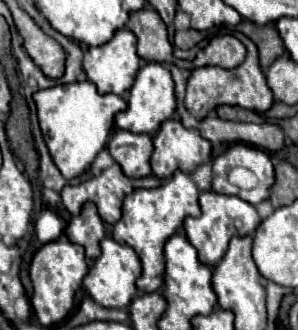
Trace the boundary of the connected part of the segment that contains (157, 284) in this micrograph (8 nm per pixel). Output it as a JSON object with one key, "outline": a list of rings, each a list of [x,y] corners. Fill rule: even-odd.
{"outline":[[[175,172],[159,188],[137,188],[123,200],[123,216],[113,228],[113,238],[121,244],[131,246],[143,264],[143,274],[137,280],[137,288],[143,292],[157,292],[163,288],[165,278],[165,256],[163,246],[167,238],[183,226],[187,216],[197,216],[199,190],[185,172]]]}

